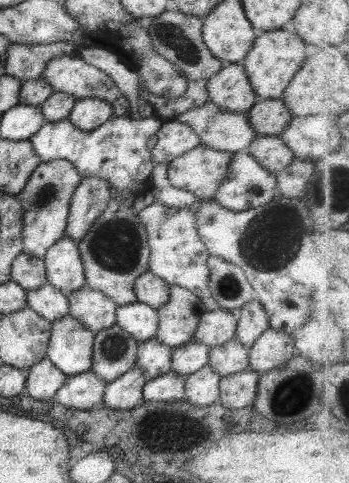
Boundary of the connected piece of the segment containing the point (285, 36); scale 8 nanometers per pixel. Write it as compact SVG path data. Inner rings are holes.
M282 30L264 31L261 36L255 37L252 48L240 62L246 73L248 82L259 100L281 99L282 90L287 87L290 79L296 74L306 57L306 46L294 32Z

